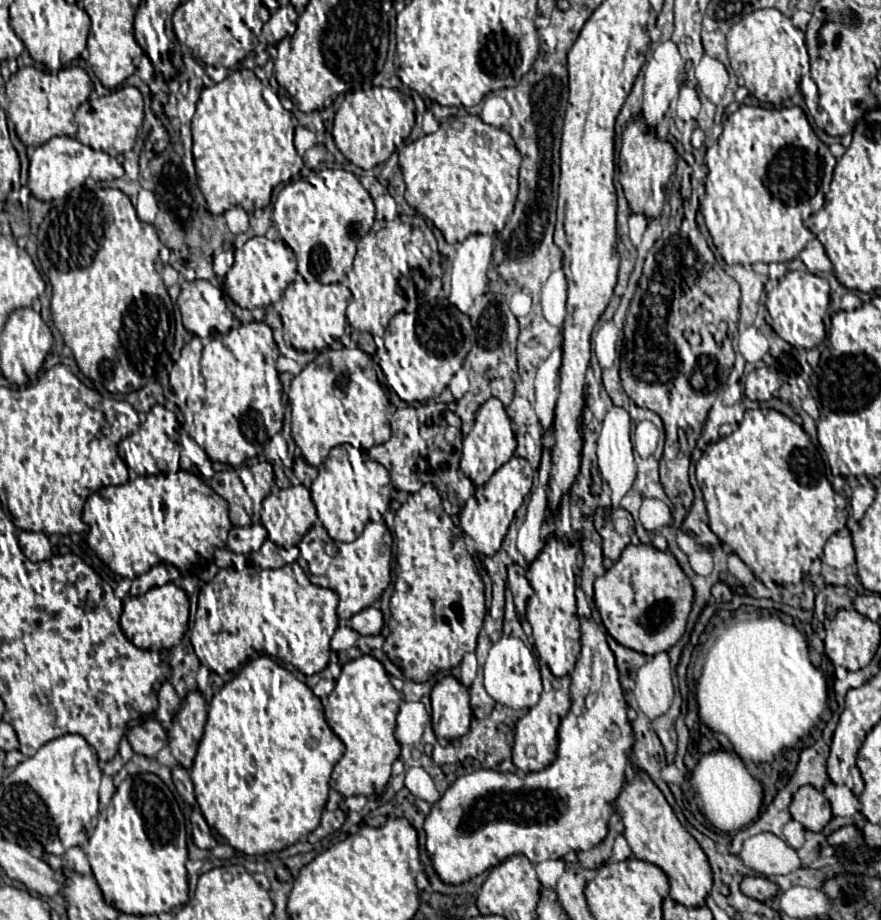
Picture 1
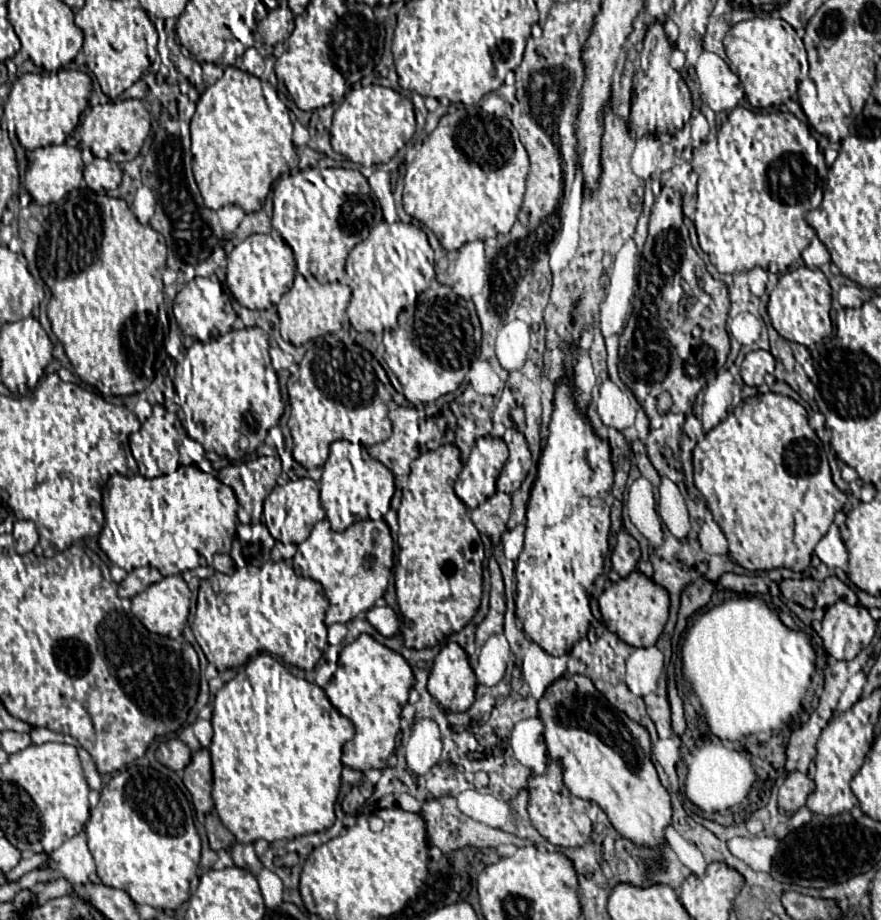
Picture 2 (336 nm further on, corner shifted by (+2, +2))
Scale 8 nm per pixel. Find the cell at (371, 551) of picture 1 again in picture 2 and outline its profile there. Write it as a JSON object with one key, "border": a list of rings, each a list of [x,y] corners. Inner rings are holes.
{"border":[[[371,519],[357,521],[353,527],[337,533],[329,527],[329,521],[319,521],[311,535],[297,545],[297,553],[293,557],[295,573],[301,577],[311,577],[323,585],[323,591],[329,599],[329,611],[325,617],[325,625],[347,623],[357,613],[363,613],[375,605],[379,597],[383,597],[391,569],[393,569],[393,539],[387,523],[375,523]]]}

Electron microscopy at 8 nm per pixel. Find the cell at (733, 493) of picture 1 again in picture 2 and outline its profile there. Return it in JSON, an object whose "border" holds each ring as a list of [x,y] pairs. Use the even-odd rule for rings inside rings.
{"border":[[[763,393],[749,397],[733,411],[735,423],[723,421],[713,427],[693,449],[695,485],[703,493],[713,519],[729,541],[731,557],[747,571],[767,571],[785,567],[805,571],[821,535],[833,523],[837,511],[843,509],[847,495],[839,491],[831,479],[831,469],[819,437],[807,423],[807,411],[791,397]]]}

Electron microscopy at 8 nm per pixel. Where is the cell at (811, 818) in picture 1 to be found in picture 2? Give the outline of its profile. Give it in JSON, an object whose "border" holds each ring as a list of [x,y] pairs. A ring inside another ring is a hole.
{"border":[[[793,771],[779,787],[779,807],[787,813],[797,813],[801,807],[805,807],[805,801],[813,791],[815,783],[807,775]]]}

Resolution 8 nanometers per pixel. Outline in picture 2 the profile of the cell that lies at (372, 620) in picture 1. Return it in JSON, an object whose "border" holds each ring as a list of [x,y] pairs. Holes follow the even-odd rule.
{"border":[[[371,607],[367,611],[367,621],[383,635],[383,637],[393,637],[399,631],[399,621],[397,615],[391,607]]]}

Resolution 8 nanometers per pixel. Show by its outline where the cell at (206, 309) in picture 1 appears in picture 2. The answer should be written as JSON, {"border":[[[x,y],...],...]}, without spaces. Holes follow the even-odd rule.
{"border":[[[195,278],[175,297],[173,313],[185,335],[191,335],[195,341],[209,342],[212,337],[225,335],[233,329],[237,315],[227,294],[223,292],[223,309],[213,307],[197,287]]]}

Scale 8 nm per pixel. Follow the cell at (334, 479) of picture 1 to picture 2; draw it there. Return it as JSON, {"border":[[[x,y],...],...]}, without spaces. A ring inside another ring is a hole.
{"border":[[[335,441],[330,445],[329,459],[323,465],[319,489],[321,505],[327,513],[331,529],[345,531],[351,523],[359,520],[382,519],[391,508],[396,487],[393,473],[380,461],[370,457],[364,446],[349,441]]]}

